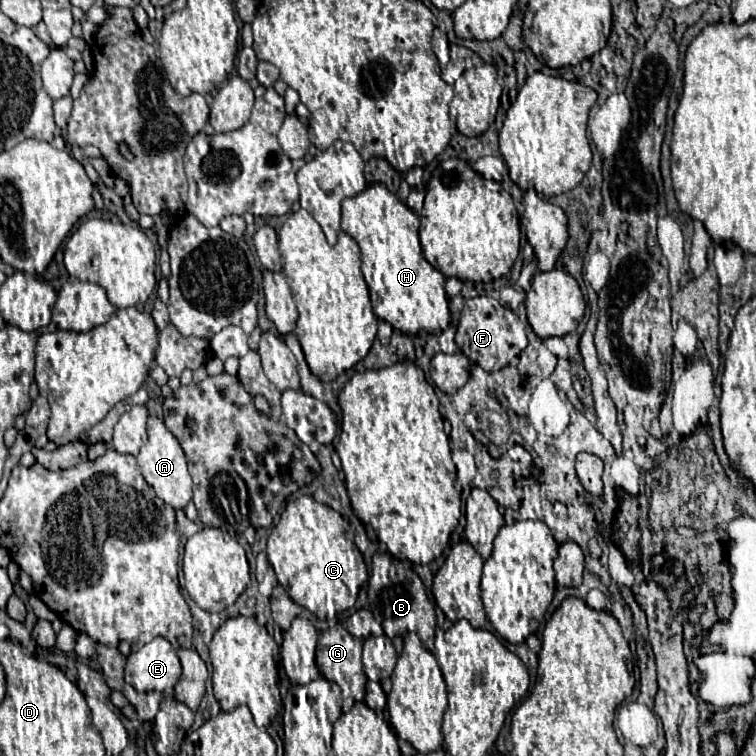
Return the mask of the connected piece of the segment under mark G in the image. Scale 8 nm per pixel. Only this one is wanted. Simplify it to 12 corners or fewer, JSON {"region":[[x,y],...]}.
{"region":[[321,632],[317,668],[343,692],[343,712],[365,692],[361,640]]}

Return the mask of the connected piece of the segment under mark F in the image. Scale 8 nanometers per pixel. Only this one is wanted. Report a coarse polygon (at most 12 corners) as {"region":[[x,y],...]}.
{"region":[[469,298],[455,342],[487,372],[525,350],[525,326],[495,298]]}

